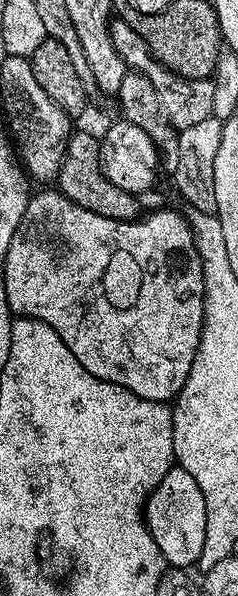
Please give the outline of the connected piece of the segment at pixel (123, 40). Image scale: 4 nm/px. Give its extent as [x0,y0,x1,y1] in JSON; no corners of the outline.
[110,17,214,131]

